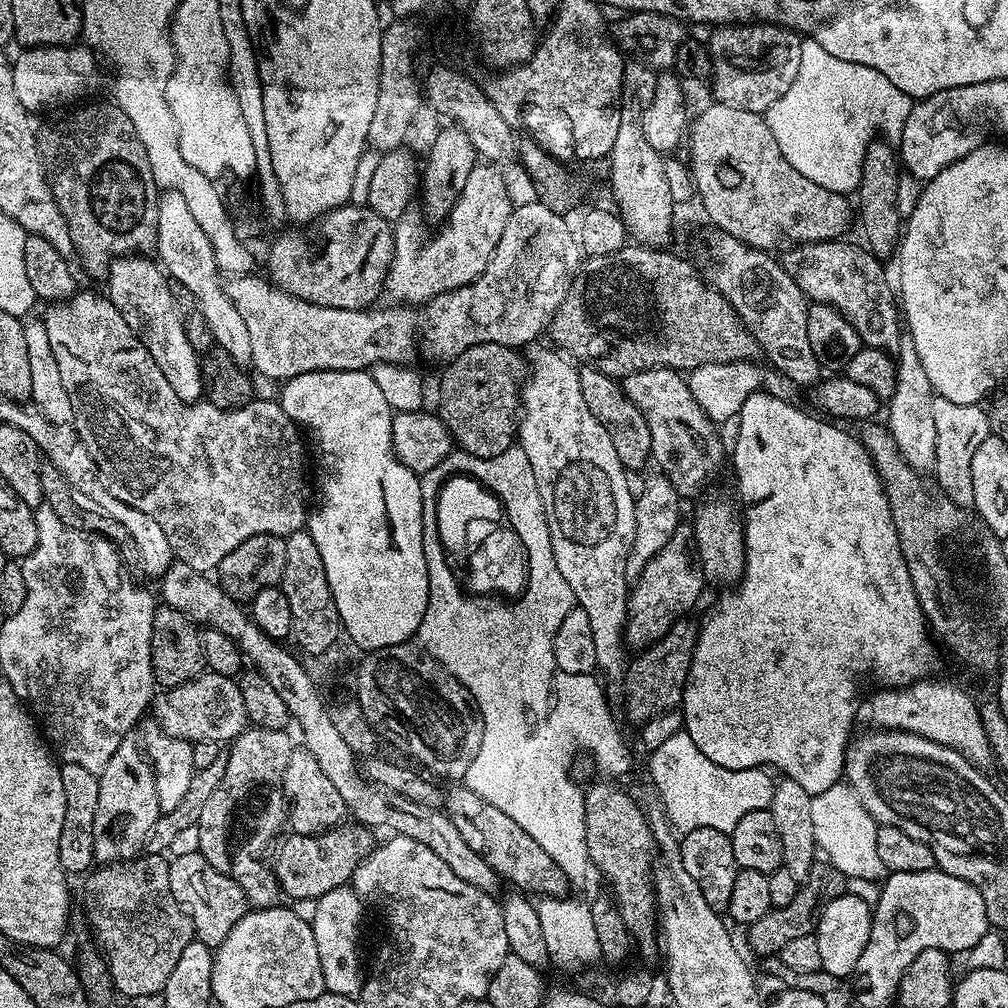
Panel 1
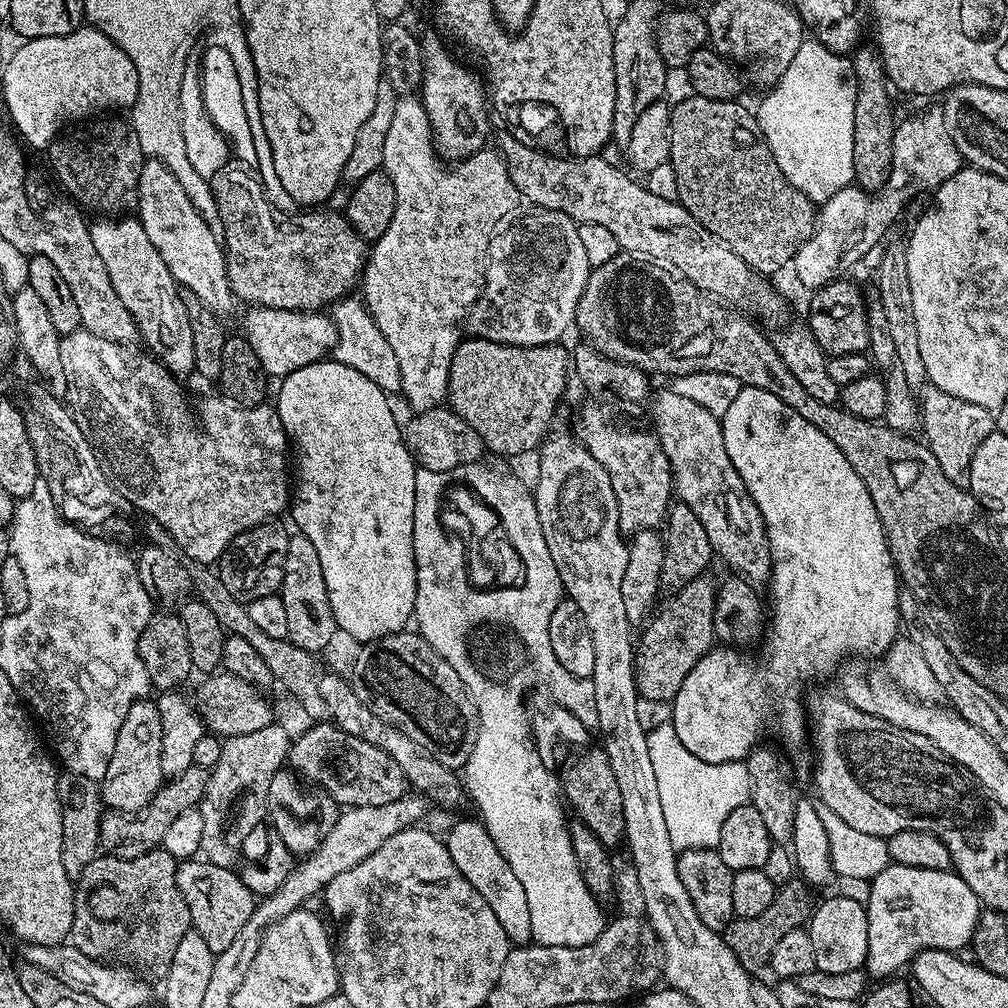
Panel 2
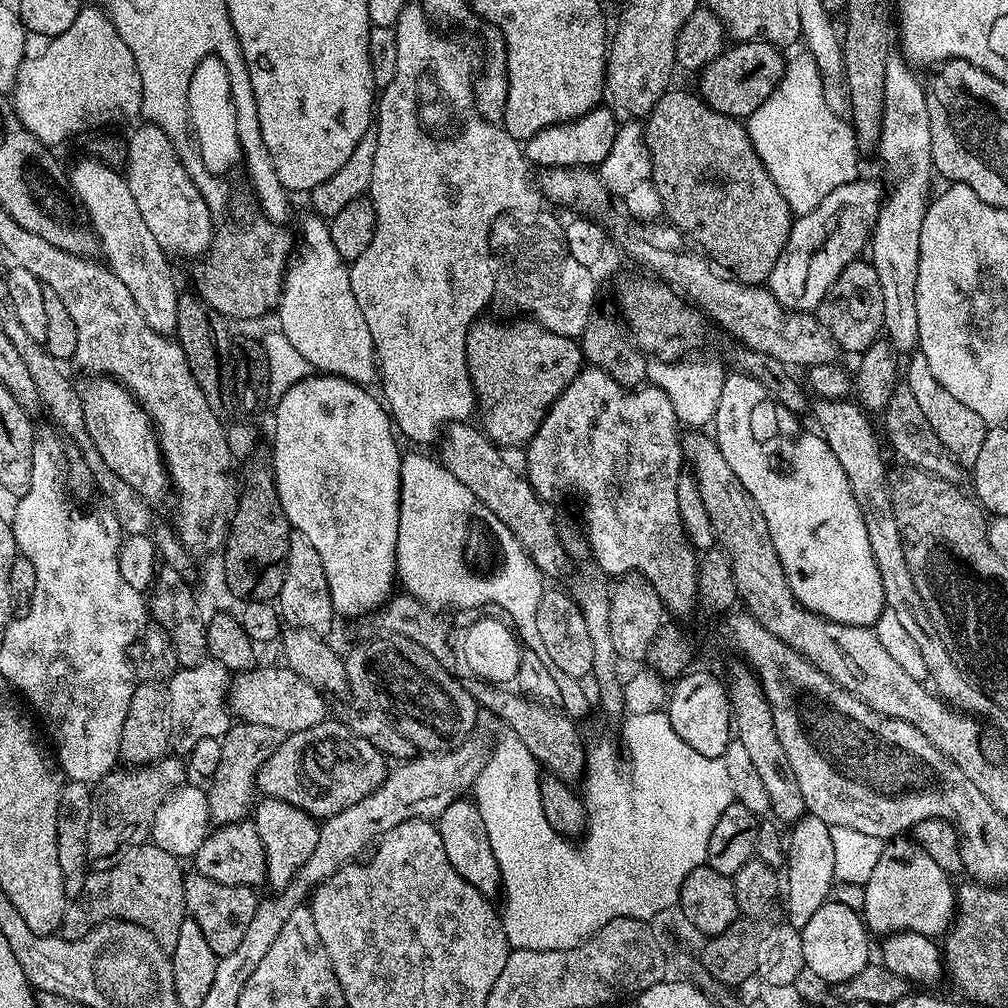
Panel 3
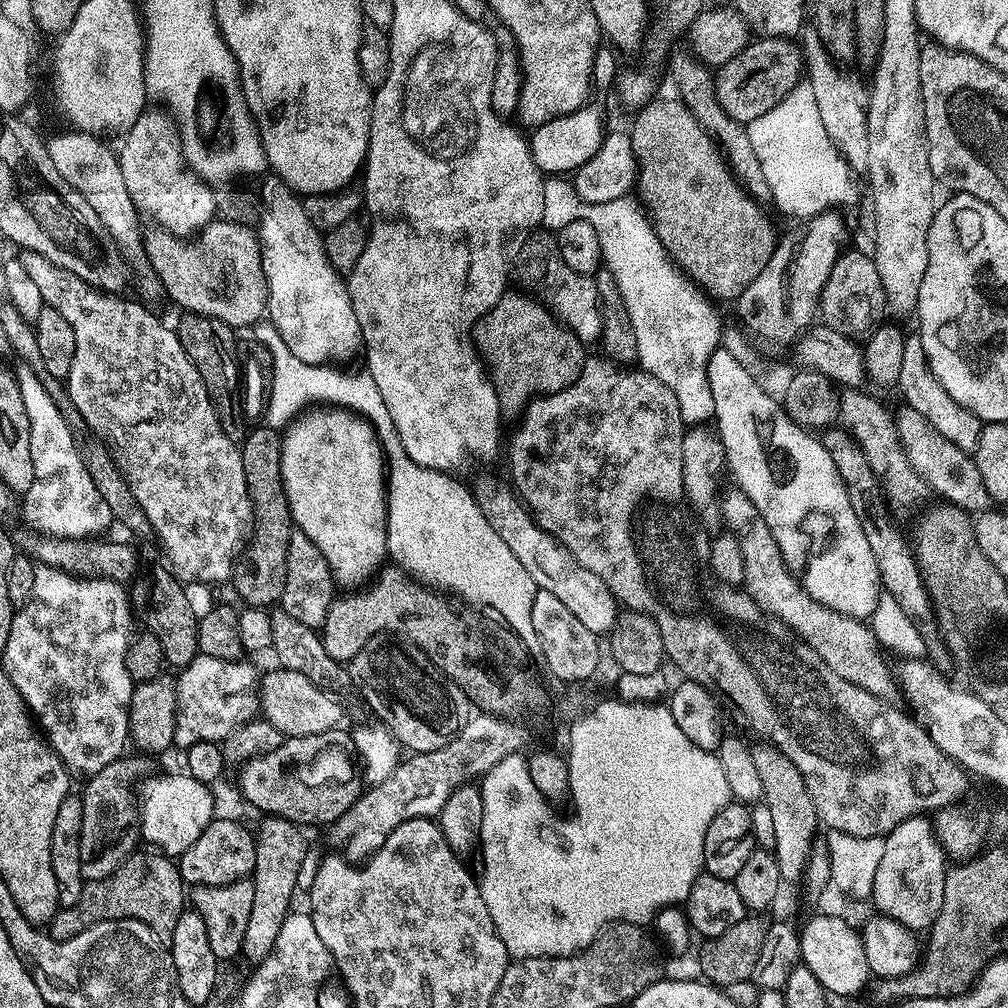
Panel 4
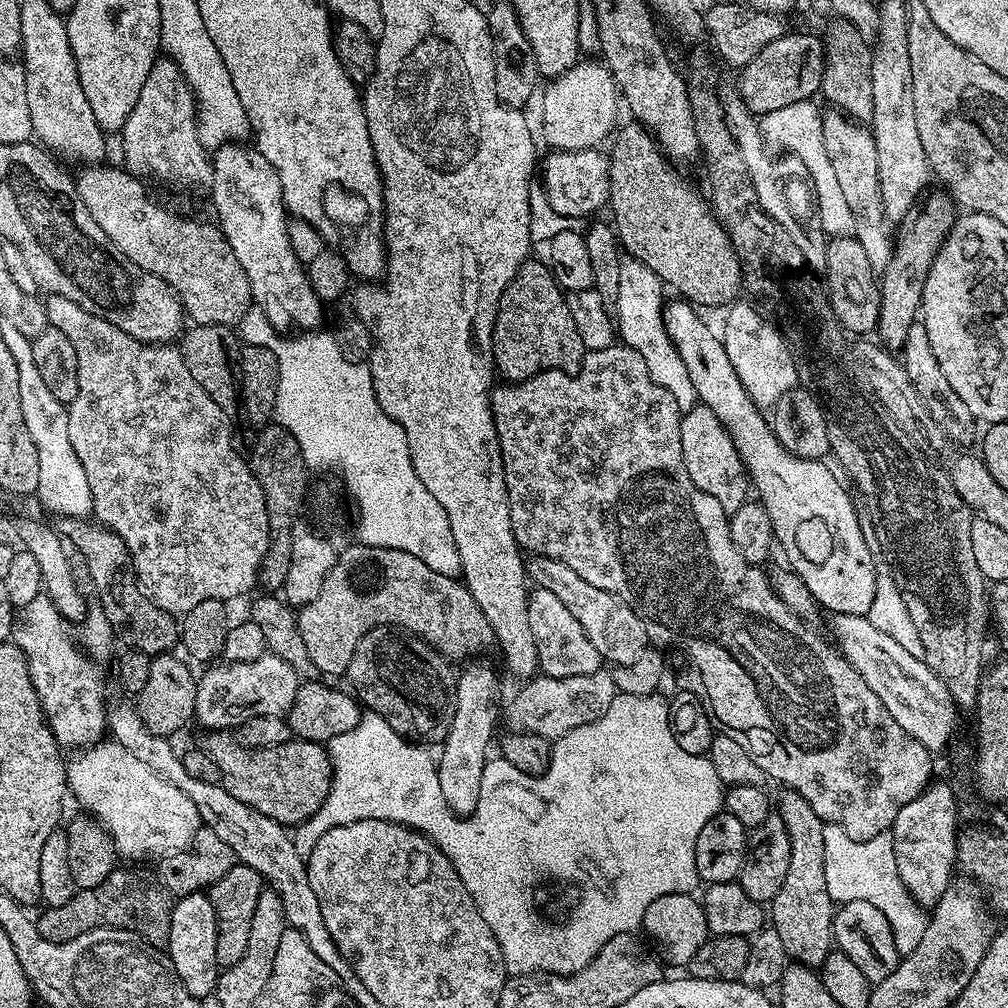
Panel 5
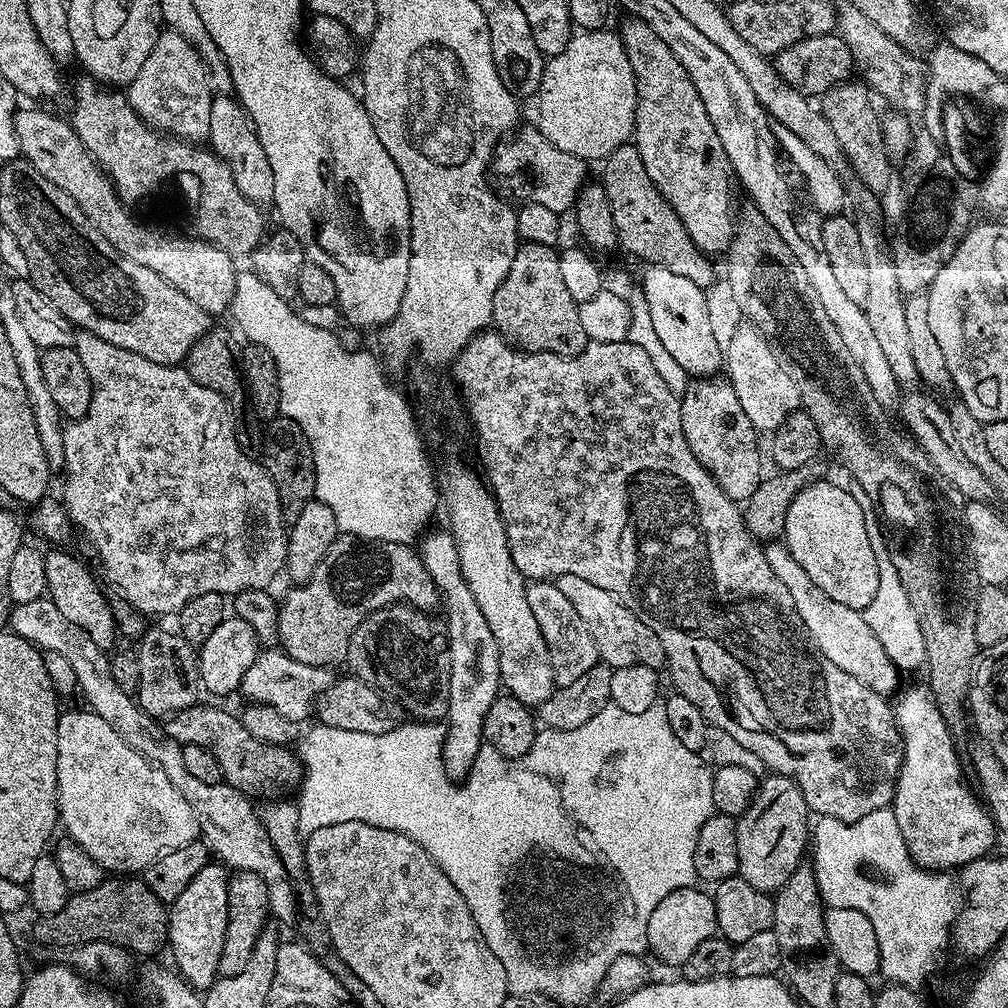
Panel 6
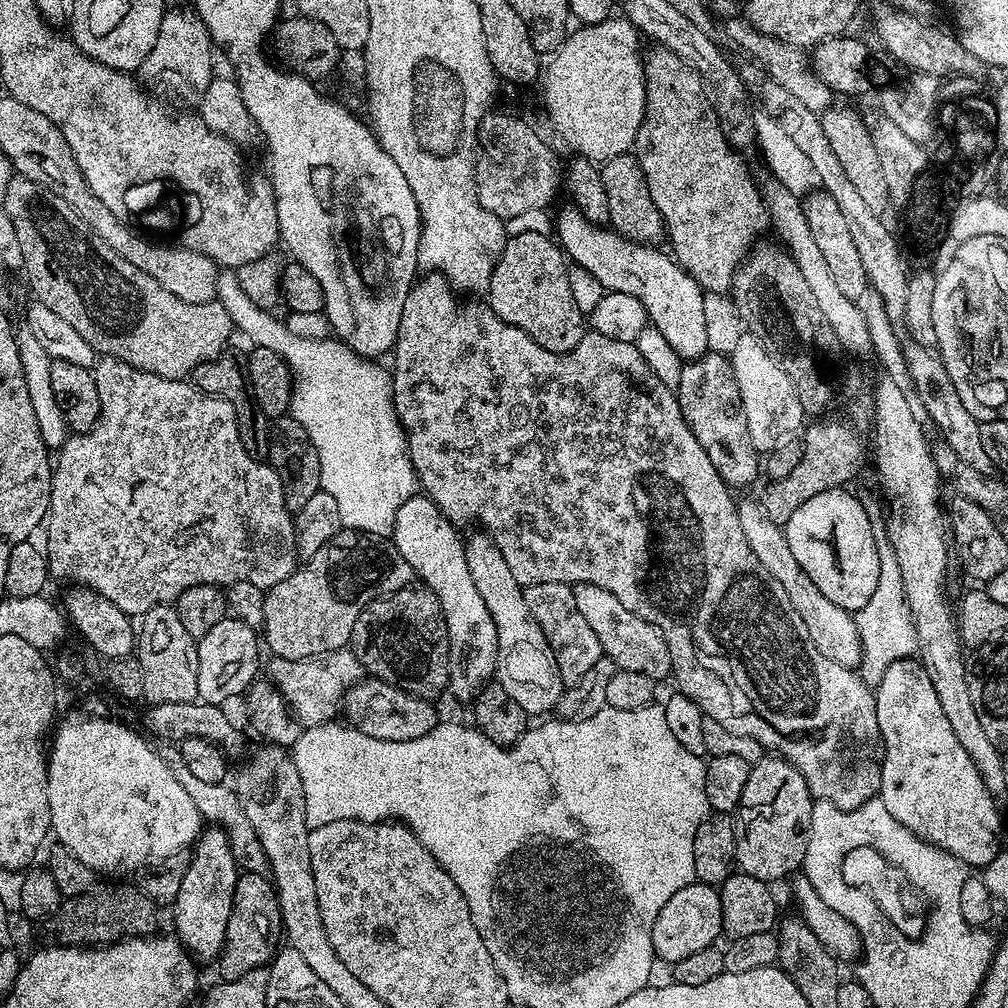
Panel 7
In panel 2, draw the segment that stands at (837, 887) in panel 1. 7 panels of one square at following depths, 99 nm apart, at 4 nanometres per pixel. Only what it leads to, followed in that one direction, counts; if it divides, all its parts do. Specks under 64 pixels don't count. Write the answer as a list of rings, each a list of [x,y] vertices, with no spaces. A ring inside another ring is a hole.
[[[793,878],[786,884],[779,885],[774,902],[770,902],[770,907],[758,918],[736,918],[724,929],[722,935],[724,941],[730,946],[738,958],[738,962],[743,968],[755,970],[771,961],[774,954],[774,946],[778,946],[778,941],[790,930],[798,930],[807,925],[813,911],[814,899],[810,893],[809,885],[800,878]]]

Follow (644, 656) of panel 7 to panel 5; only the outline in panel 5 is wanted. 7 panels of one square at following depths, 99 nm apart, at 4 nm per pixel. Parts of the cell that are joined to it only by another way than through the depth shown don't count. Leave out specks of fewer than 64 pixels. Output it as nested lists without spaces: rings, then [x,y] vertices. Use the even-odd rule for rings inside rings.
[[[533,555],[531,559],[526,564],[529,581],[535,587],[550,590],[550,594],[555,594],[566,605],[566,610],[570,610],[570,614],[578,618],[582,630],[590,634],[590,642],[594,642],[598,654],[607,663],[609,660],[612,666],[633,664],[638,654],[642,654],[649,647],[650,641],[644,621],[628,604],[621,602],[619,596],[613,592],[598,590],[598,586],[590,586],[586,578],[574,574],[574,570],[570,570],[570,566],[562,562],[537,555]]]

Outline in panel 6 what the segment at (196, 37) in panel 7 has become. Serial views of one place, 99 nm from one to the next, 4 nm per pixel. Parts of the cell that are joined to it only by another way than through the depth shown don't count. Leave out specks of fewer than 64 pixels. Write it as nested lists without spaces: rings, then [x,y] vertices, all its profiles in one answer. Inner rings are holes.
[[[171,30],[161,31],[160,37],[154,42],[154,50],[150,50],[150,58],[146,58],[142,70],[138,70],[138,78],[127,85],[126,95],[129,106],[149,128],[155,128],[156,131],[174,136],[178,140],[186,140],[189,144],[199,145],[207,141],[210,134],[210,106],[214,95],[210,69],[196,47],[182,34]]]

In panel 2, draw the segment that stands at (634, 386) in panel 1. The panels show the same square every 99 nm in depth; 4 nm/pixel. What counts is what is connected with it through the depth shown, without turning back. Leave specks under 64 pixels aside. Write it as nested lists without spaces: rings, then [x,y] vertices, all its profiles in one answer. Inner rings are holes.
[[[665,390],[656,400],[656,425],[654,425],[654,431],[672,467],[674,492],[678,497],[679,503],[690,506],[690,510],[694,510],[694,514],[698,514],[698,522],[702,522],[702,527],[706,529],[706,538],[710,538],[710,546],[712,547],[713,553],[715,553],[719,559],[721,556],[721,558],[732,567],[731,571],[735,573],[735,575],[741,576],[745,582],[753,586],[761,586],[760,584],[767,585],[772,579],[772,551],[770,550],[770,542],[768,541],[768,529],[764,526],[764,519],[758,510],[758,506],[754,502],[754,498],[750,498],[748,487],[742,482],[738,470],[734,470],[734,462],[730,462],[730,454],[726,454],[726,442],[722,438],[722,426],[720,425],[720,421],[721,417],[710,414],[710,410],[706,410],[706,406],[698,406],[698,402],[690,402],[690,398],[682,398],[682,394],[671,390]]]

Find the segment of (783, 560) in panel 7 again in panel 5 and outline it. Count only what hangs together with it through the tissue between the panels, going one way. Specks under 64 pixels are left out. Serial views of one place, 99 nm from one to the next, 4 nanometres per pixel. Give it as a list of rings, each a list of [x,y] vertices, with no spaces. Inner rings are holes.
[[[835,614],[831,620],[840,655],[850,662],[850,666],[854,666],[854,670],[858,670],[858,674],[862,674],[862,682],[878,694],[882,706],[890,710],[890,718],[894,718],[894,722],[898,722],[910,738],[922,742],[929,752],[939,754],[944,747],[947,749],[953,743],[952,735],[956,732],[958,705],[938,674],[923,658],[898,646],[890,634],[882,634],[882,630],[875,628],[867,616]]]

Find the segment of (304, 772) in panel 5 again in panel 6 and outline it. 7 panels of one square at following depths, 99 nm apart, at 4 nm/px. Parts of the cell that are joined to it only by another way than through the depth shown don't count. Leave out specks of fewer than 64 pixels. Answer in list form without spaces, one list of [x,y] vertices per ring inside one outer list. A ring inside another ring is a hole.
[[[197,702],[186,710],[178,710],[163,721],[164,732],[174,738],[181,746],[202,746],[210,750],[218,766],[222,766],[223,783],[245,794],[268,792],[271,788],[295,789],[302,780],[302,761],[291,747],[283,744],[267,744],[256,740],[242,726],[239,715],[234,711],[223,712],[212,704]]]

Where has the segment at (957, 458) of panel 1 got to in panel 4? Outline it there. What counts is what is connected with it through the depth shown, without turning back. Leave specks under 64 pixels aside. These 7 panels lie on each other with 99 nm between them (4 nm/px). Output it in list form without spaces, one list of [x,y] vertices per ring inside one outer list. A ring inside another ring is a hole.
[[[905,335],[904,341],[906,347],[902,354],[902,367],[895,382],[895,387],[900,388],[901,398],[909,404],[908,408],[911,411],[922,414],[922,418],[926,418],[926,422],[930,422],[930,426],[934,426],[934,430],[938,430],[938,434],[942,434],[942,438],[954,442],[954,446],[958,446],[958,450],[969,454],[975,453],[982,422],[973,412],[966,410],[966,406],[954,402],[954,398],[950,398],[950,394],[946,394],[946,386],[942,386],[942,382],[938,382],[938,378],[934,378],[934,374],[930,370],[930,362],[926,358],[926,350],[922,350],[920,335]]]

